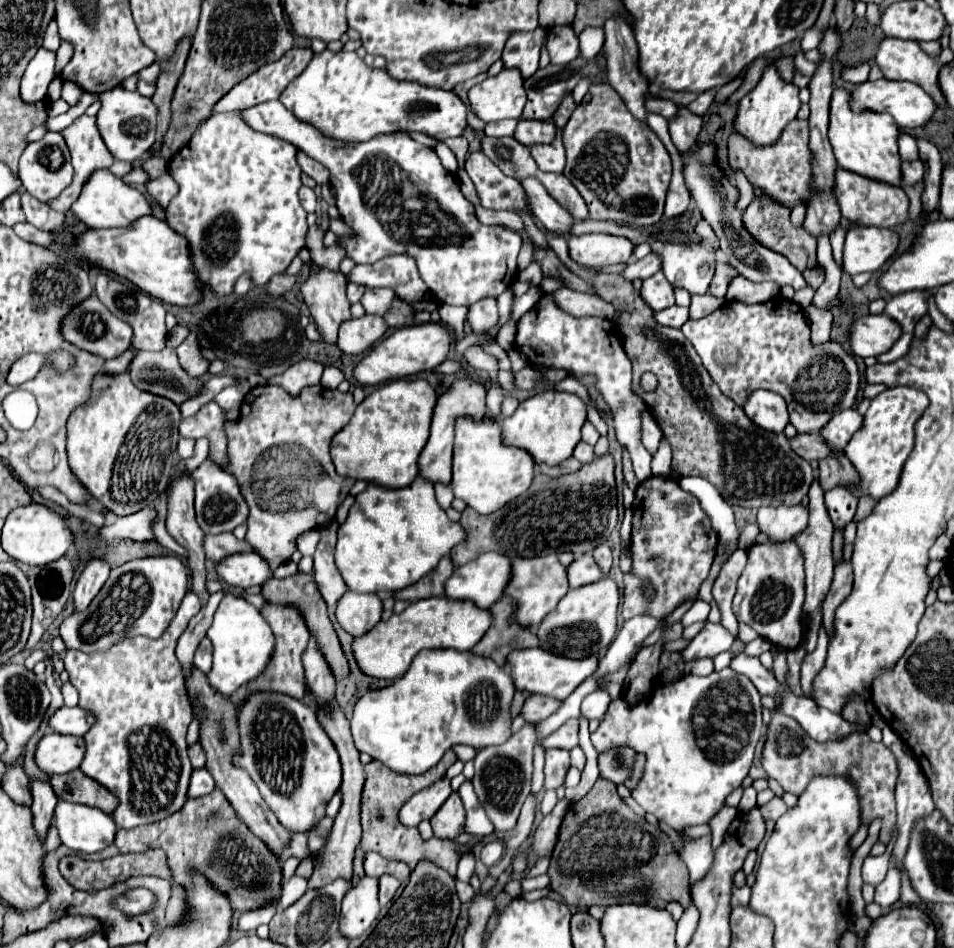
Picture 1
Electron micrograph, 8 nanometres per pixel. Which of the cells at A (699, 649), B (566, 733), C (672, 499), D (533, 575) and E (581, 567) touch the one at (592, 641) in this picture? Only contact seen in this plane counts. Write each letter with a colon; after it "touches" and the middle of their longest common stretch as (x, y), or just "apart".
A: apart
B: apart
C: touches (619, 607)
D: touches (553, 609)
E: touches (588, 584)

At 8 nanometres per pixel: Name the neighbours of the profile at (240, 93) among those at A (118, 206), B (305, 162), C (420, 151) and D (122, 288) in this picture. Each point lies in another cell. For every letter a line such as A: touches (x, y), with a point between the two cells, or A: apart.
A: apart
B: apart
C: touches (260, 103)
D: apart

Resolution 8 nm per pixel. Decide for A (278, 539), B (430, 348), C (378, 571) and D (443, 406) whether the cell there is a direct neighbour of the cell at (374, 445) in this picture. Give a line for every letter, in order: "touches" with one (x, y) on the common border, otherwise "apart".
A: touches (329, 449)
B: touches (397, 379)
C: touches (393, 488)
D: touches (428, 437)

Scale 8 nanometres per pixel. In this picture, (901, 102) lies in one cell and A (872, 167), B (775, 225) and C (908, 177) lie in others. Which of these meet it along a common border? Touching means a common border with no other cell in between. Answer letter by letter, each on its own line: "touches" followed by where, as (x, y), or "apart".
A: touches (874, 111)
B: apart
C: apart

